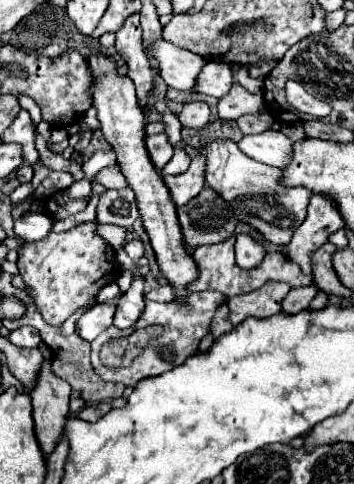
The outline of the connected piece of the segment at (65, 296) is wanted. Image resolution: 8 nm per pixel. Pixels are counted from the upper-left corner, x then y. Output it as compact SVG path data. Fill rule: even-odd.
M81 224L61 234L51 232L39 242L25 244L19 254L19 272L31 288L29 294L35 298L41 316L51 326L61 326L77 308L97 300L99 288L109 284L109 264L111 274L119 270L113 248L95 234L95 228L97 224Z

